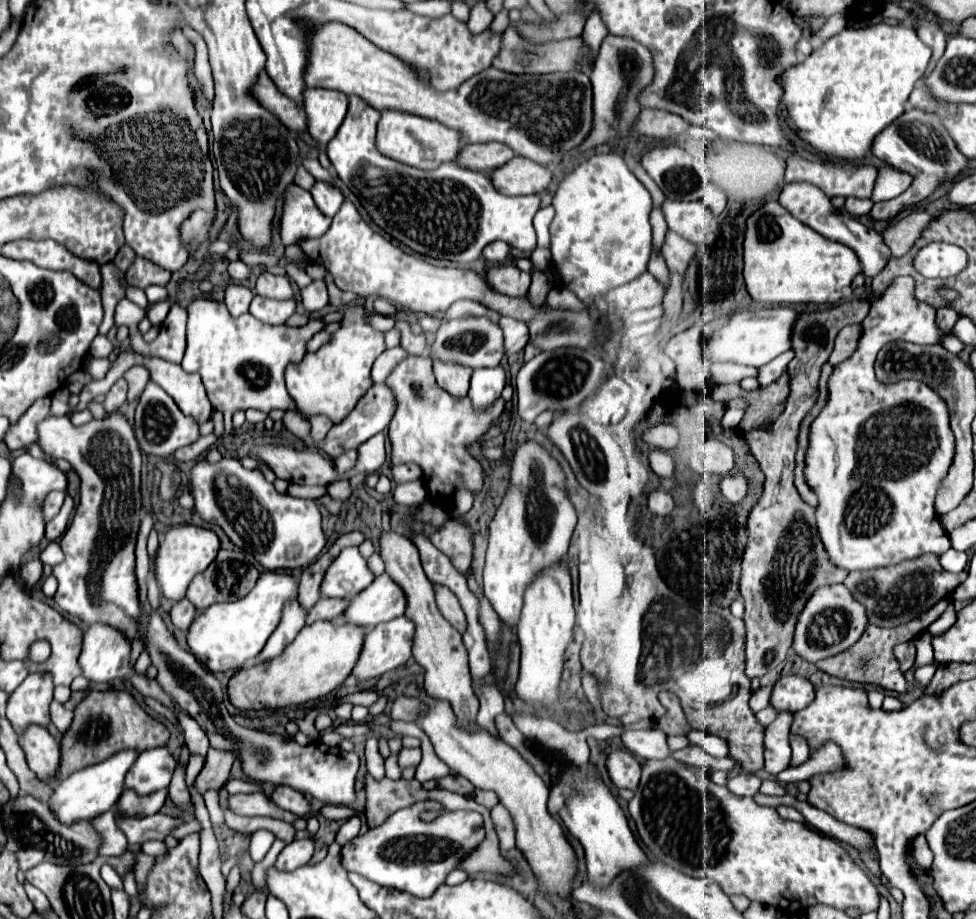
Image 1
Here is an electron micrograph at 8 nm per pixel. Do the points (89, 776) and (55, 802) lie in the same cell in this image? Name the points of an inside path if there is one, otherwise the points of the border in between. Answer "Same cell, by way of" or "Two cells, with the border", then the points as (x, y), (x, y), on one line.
Same cell, by way of (72, 787)

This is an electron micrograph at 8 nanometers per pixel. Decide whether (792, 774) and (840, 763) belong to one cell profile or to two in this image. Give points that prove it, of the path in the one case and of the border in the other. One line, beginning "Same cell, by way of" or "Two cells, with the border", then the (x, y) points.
Same cell, by way of (816, 765)

